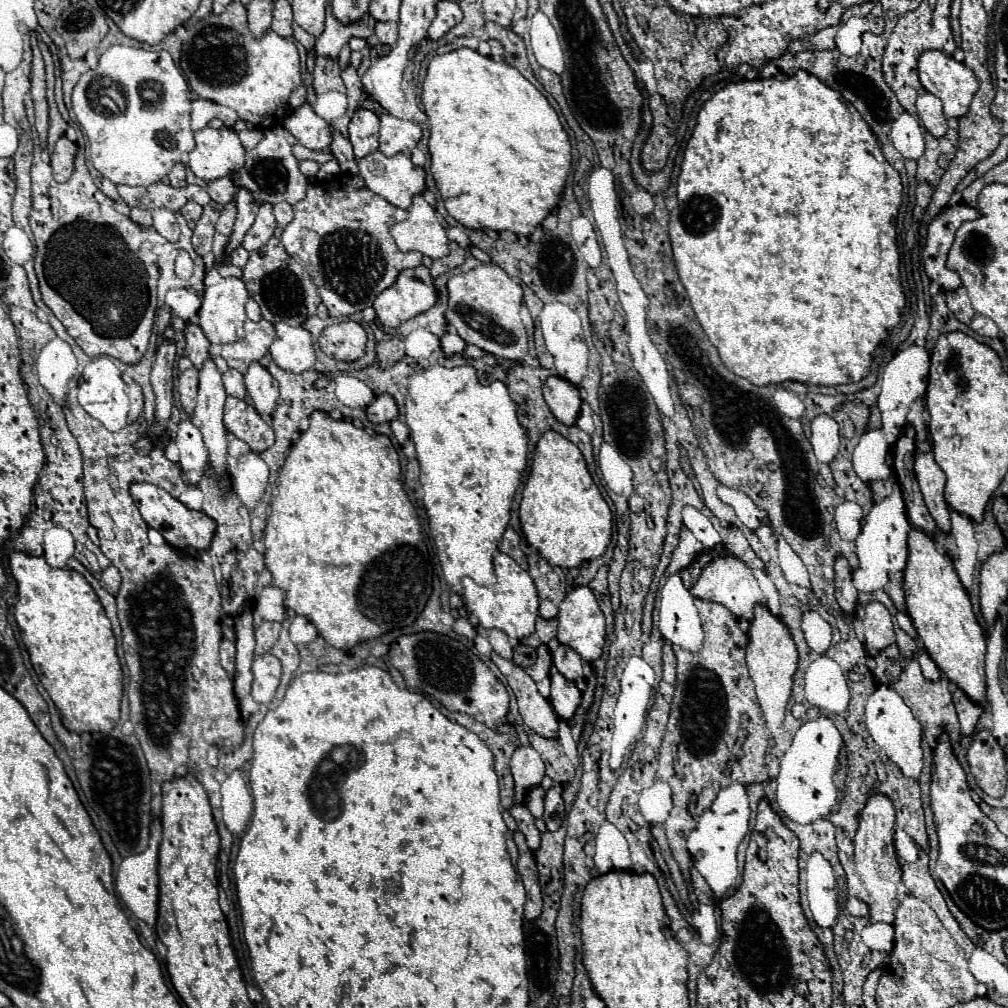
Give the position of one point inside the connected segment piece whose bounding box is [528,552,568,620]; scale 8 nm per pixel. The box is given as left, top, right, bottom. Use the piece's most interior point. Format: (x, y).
(550, 580)

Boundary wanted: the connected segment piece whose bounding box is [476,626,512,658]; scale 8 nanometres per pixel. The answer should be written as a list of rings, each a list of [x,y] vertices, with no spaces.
[[[478,626],[476,630],[480,636],[484,636],[494,646],[496,654],[500,654],[502,658],[512,658],[512,642],[502,630],[486,630],[482,626]]]

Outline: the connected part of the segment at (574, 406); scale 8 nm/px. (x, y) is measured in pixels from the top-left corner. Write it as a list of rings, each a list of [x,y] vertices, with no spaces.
[[[550,376],[544,386],[544,400],[550,408],[550,412],[562,422],[562,424],[574,424],[576,416],[580,412],[580,394],[578,388],[574,384],[570,384],[568,380],[560,378],[560,376]]]

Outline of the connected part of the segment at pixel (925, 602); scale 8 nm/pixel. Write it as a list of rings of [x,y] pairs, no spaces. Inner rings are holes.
[[[912,528],[908,534],[908,564],[904,570],[904,592],[906,610],[922,638],[924,650],[932,656],[938,668],[962,688],[974,702],[984,704],[986,676],[984,676],[984,656],[986,638],[982,626],[978,624],[970,598],[960,584],[948,558],[938,552],[934,540],[920,528]]]

